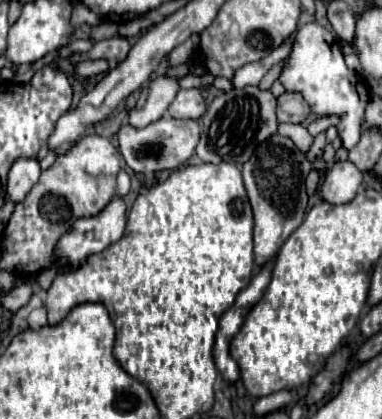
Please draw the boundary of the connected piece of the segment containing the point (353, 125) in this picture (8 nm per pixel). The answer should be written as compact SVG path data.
M307 23L303 25L293 41L293 51L289 59L283 65L283 71L279 75L281 85L285 91L297 91L303 95L303 99L309 103L309 109L313 115L337 115L339 117L339 137L343 141L345 149L351 149L357 145L361 137L361 123L363 123L363 111L365 101L361 101L355 85L349 81L349 71L343 61L343 53L339 47L339 41L333 33L329 33L319 23Z

